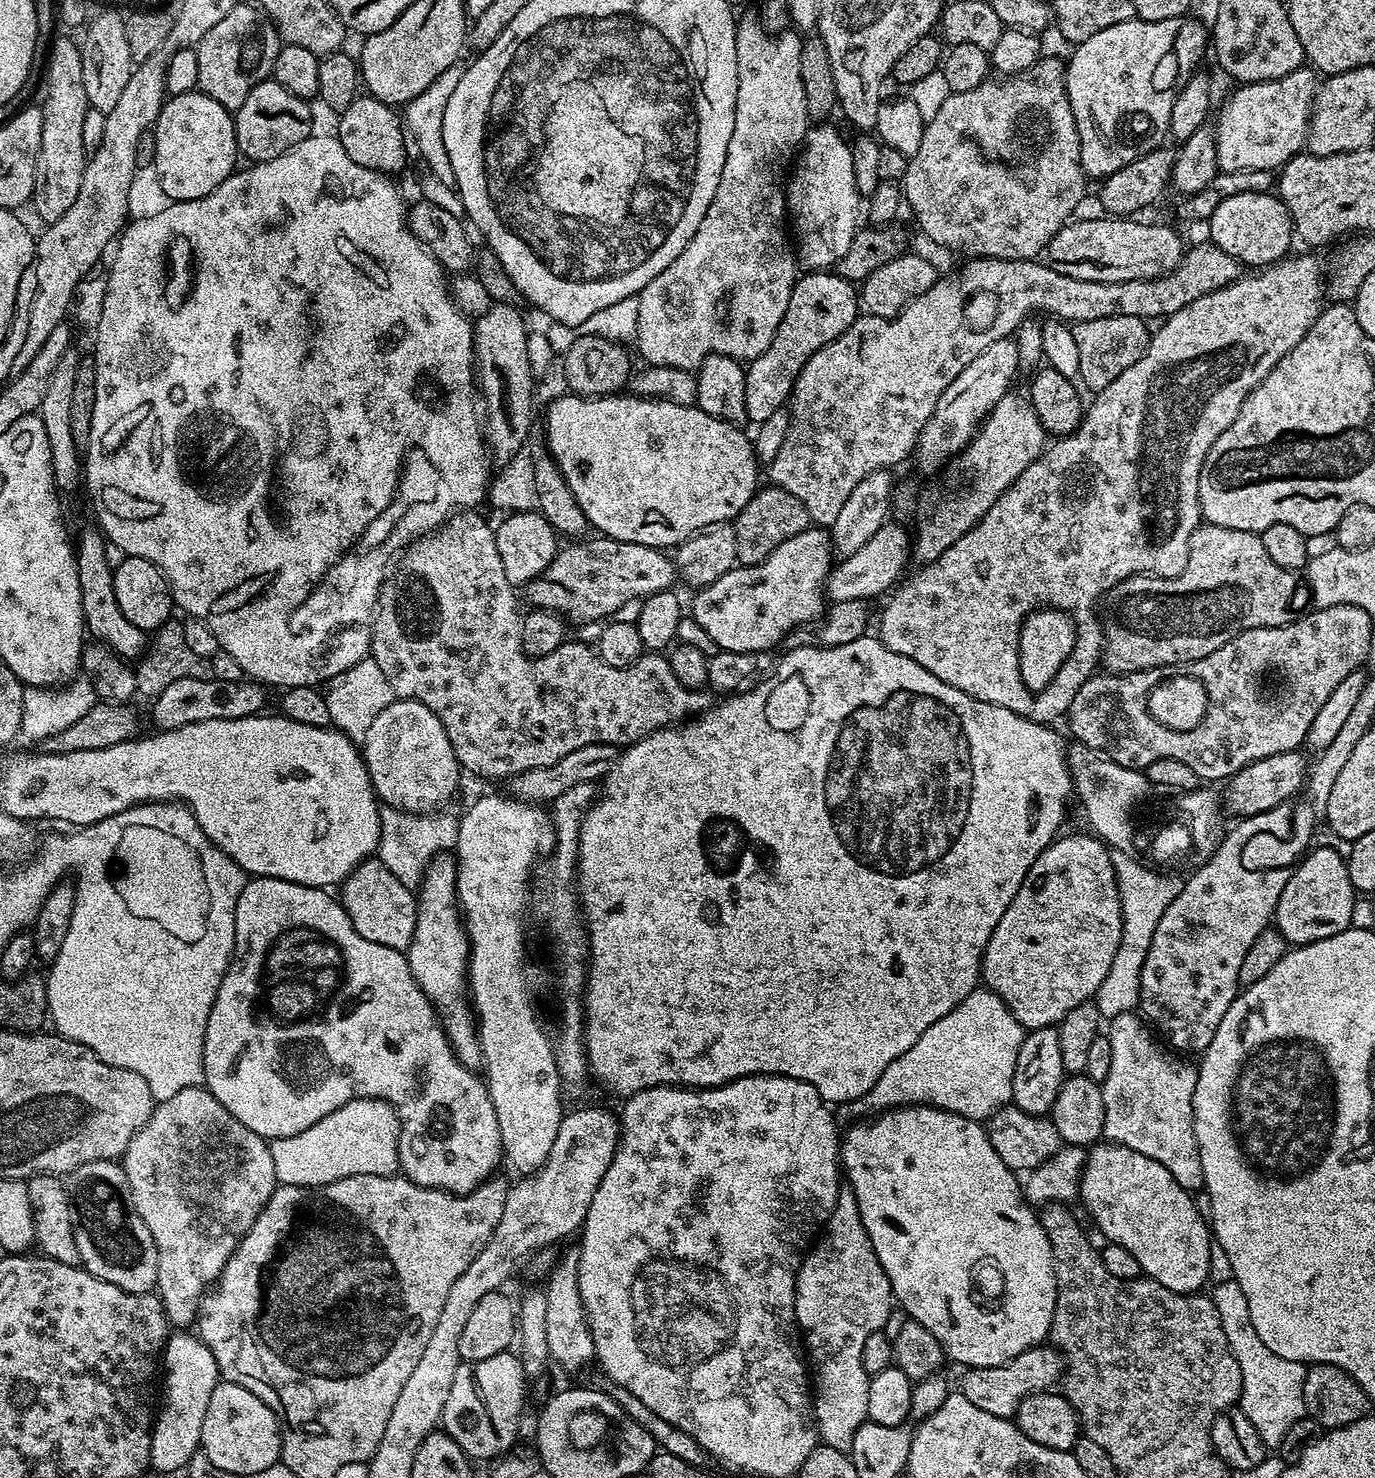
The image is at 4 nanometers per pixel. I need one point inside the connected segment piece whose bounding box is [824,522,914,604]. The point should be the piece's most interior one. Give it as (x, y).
(875, 569)

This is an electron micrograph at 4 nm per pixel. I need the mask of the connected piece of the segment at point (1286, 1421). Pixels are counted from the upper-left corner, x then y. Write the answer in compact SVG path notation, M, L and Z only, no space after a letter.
M1230 1279L1215 1285L1210 1295L1218 1310L1218 1318L1222 1318L1226 1342L1230 1342L1230 1350L1234 1358L1238 1358L1238 1366L1242 1370L1242 1390L1238 1401L1240 1412L1250 1418L1265 1449L1279 1449L1290 1426L1306 1416L1303 1379L1306 1378L1308 1369L1298 1362L1290 1362L1290 1358L1274 1354L1274 1350L1270 1350L1266 1342L1258 1338L1258 1330L1254 1330L1254 1322L1250 1322L1250 1310L1246 1310L1246 1294L1242 1294L1242 1286L1238 1286L1236 1280Z

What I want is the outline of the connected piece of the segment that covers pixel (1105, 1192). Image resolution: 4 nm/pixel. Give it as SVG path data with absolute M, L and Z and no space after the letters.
M1097 1142L1087 1149L1078 1196L1081 1201L1084 1199L1097 1230L1105 1236L1103 1239L1107 1243L1122 1246L1122 1250L1134 1254L1141 1273L1147 1279L1178 1294L1199 1293L1203 1289L1200 1287L1209 1283L1210 1244L1214 1237L1206 1216L1194 1206L1192 1195L1162 1162L1146 1154L1138 1154L1138 1150L1130 1150L1115 1142Z

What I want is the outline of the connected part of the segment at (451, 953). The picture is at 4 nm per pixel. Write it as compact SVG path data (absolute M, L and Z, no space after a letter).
M441 854L433 857L424 872L424 878L418 887L416 897L416 926L412 945L406 949L408 965L414 978L420 983L426 998L436 1008L436 1015L440 1017L444 1032L448 1036L450 1046L456 1056L465 1066L476 1070L481 1067L480 1037L478 1035L478 1021L470 1003L468 990L468 933L464 931L464 922L459 903L456 898L456 857L452 854Z

